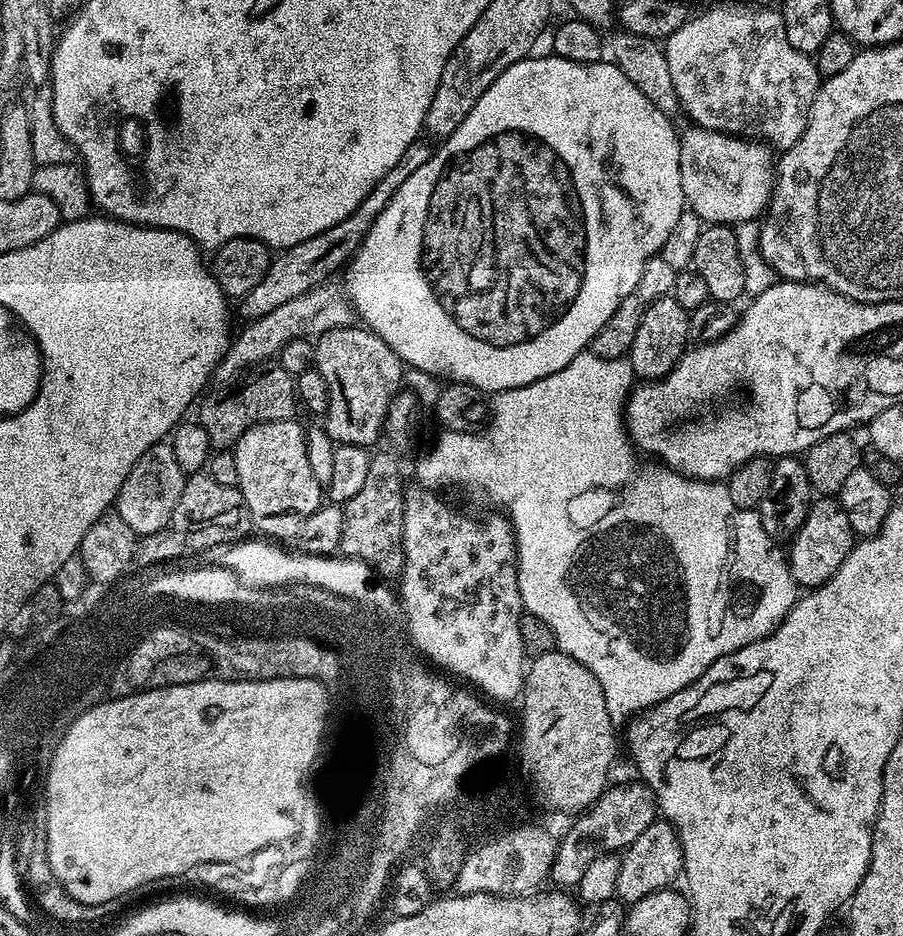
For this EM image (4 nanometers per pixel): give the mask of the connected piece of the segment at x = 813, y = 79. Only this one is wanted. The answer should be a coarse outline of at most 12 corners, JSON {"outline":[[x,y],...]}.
{"outline":[[768,8],[663,41],[693,125],[797,144],[822,77]]}

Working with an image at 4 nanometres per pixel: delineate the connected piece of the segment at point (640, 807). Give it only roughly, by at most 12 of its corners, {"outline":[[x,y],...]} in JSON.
{"outline":[[615,784],[559,839],[549,879],[579,885],[656,819],[651,788]]}

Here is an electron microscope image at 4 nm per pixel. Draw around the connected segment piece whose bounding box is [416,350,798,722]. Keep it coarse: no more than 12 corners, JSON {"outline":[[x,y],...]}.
{"outline":[[580,352],[417,481],[506,510],[523,611],[627,721],[769,636],[785,549],[643,464]]}

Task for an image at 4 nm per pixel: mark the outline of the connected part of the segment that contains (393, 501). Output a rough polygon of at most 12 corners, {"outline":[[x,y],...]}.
{"outline":[[370,455],[343,505],[340,552],[377,577],[404,572],[404,472]]}

